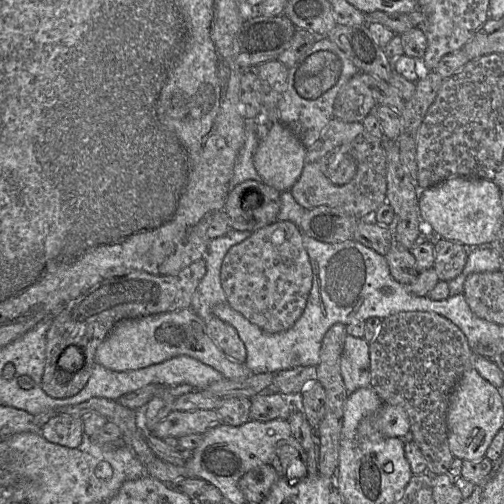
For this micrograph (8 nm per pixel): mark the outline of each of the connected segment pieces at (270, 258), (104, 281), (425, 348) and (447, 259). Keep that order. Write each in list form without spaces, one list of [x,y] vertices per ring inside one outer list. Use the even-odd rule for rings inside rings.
[[[275,221],[232,246],[221,267],[228,304],[266,332],[290,329],[302,315],[313,283],[313,270],[301,230],[291,221]]]
[[[204,258],[191,263],[178,274],[169,276],[152,275],[125,267],[108,271],[104,277],[71,300],[55,316],[47,333],[42,389],[47,395],[56,399],[78,394],[91,376],[96,364],[98,346],[120,320],[191,308],[192,297],[205,274]],[[71,345],[80,347],[85,357],[83,366],[76,372],[65,371],[58,364],[62,352]]]
[[[406,311],[382,319],[377,335],[369,341],[371,387],[383,403],[402,407],[409,419],[413,440],[427,464],[427,473],[447,474],[454,460],[447,438],[447,412],[450,394],[462,374],[473,368],[473,352],[461,329],[435,312]]]
[[[437,238],[434,269],[441,281],[451,281],[462,273],[469,248],[459,242]]]

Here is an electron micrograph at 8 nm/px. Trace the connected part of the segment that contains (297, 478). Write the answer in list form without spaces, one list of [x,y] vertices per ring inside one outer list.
[[[292,435],[286,439],[287,445],[277,445],[284,477],[290,485],[295,485],[308,477],[308,451],[305,451]]]

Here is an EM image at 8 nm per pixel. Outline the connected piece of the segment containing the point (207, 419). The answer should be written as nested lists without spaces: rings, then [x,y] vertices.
[[[216,410],[172,411],[154,427],[152,434],[163,440],[170,436],[179,438],[189,434],[203,435],[222,423]]]

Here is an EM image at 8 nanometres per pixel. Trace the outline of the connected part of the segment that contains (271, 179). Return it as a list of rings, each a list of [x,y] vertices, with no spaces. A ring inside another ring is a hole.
[[[273,122],[255,151],[254,166],[263,183],[279,192],[290,191],[303,171],[306,151],[287,126]]]

